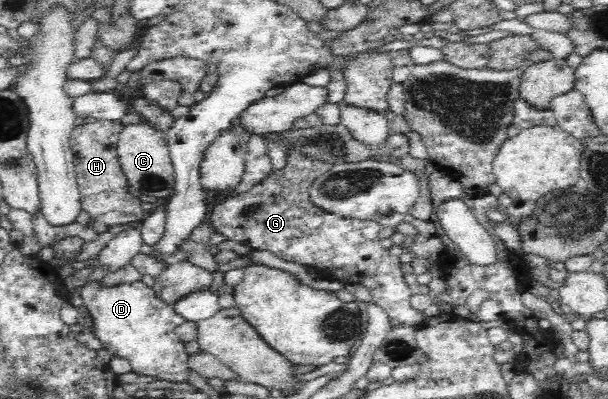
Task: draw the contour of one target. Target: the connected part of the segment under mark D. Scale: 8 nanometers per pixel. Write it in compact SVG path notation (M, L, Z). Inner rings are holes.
M142 281L122 283L111 287L101 287L98 282L86 284L80 291L83 305L89 310L93 318L93 332L97 341L113 357L126 358L131 362L131 371L135 379L141 376L152 376L168 382L188 382L189 355L186 353L185 344L174 332L177 326L184 324L186 320L178 314L173 305L167 305L156 296L156 291Z

